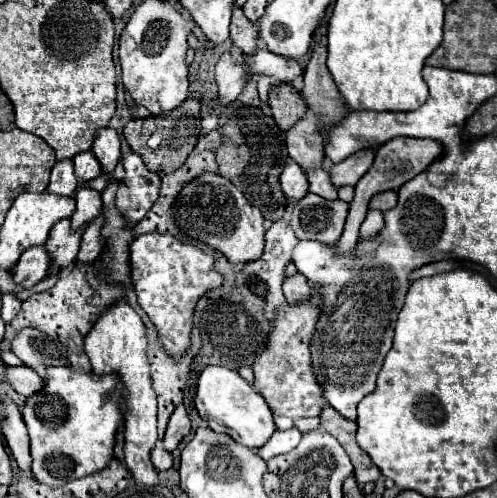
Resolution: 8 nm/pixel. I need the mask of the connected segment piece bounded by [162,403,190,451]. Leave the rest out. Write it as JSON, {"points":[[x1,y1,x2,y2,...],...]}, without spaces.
{"points":[[180,403,180,405,176,407,176,411,172,413,170,421,168,421,168,429,166,429,166,435,164,435,164,439,162,439,164,449,166,449,166,451,174,451,174,449,178,447,178,443,180,443,188,433,190,433,190,419,188,419,188,415,186,415,184,405]]}

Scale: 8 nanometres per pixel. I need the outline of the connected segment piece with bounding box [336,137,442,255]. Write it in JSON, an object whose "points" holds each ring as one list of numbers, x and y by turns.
{"points":[[394,137,390,141,386,141,384,145,378,147,376,151,376,159,374,165,370,167,370,171,356,183,356,195,350,201,350,209,348,209,348,219,346,219,346,227,344,233,336,245,336,253,340,255,352,255,358,243,358,229,366,217,366,209,368,209,368,201,372,199,372,195,382,193,382,191,398,191,406,181,414,179,418,173,422,173,432,161,436,161,442,155,442,143,434,141,434,139,414,139,414,137]]}

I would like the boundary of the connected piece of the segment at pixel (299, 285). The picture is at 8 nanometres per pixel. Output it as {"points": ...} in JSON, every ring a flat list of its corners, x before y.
{"points":[[300,273,296,275,290,275,284,279,284,295,286,295,286,301,294,303,294,301,300,301,300,299,306,299,312,295,312,287,308,285,308,279,302,277]]}

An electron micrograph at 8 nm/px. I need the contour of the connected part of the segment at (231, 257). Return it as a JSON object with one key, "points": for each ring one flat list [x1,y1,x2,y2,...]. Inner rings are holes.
{"points":[[218,173,198,175,182,187,172,209,174,221,184,235,220,251,230,263,254,261,264,251,264,217,228,177]]}

